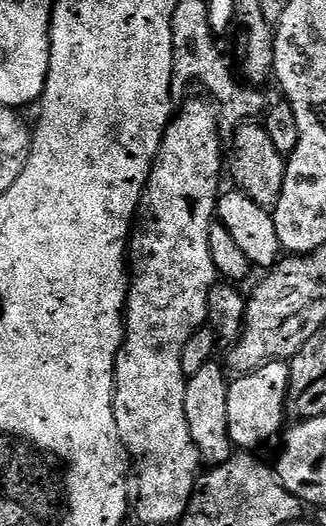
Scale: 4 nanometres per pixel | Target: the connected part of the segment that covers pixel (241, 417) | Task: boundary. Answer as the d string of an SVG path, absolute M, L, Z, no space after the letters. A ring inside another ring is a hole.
M268 363L246 375L237 375L227 393L227 429L229 440L237 449L257 449L260 443L280 436L281 422L287 419L285 399L289 396L289 364Z

